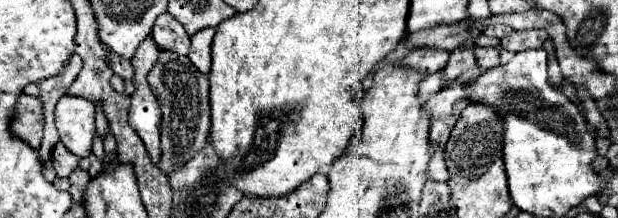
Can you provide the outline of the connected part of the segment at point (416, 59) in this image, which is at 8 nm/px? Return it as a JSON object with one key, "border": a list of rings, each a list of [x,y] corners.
{"border":[[[413,49],[409,51],[409,55],[399,63],[405,67],[415,67],[419,69],[419,73],[423,77],[433,75],[437,71],[441,71],[449,61],[449,53],[447,51],[437,51],[437,49]]]}

